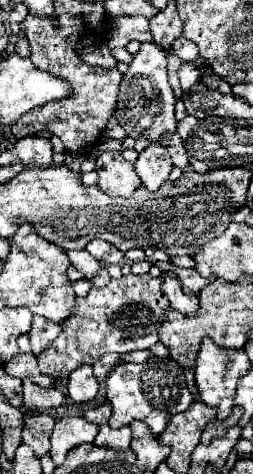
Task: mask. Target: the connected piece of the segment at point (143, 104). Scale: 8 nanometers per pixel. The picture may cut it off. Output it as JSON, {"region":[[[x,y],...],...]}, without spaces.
{"region":[[[142,44],[140,52],[130,62],[126,74],[120,82],[120,92],[116,100],[116,120],[126,130],[126,136],[130,138],[146,138],[154,144],[168,146],[168,134],[174,134],[176,130],[176,118],[174,118],[174,94],[168,84],[166,76],[166,52],[160,52],[156,44]]]}

